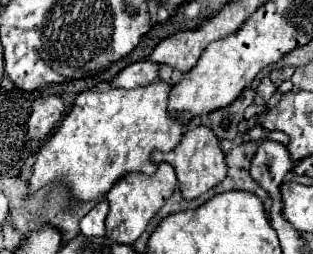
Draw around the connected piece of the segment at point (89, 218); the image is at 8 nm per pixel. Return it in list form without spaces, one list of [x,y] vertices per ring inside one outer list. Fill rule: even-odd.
[[[98,202],[82,220],[80,220],[80,232],[84,236],[104,236],[104,218],[108,216],[108,202]]]

